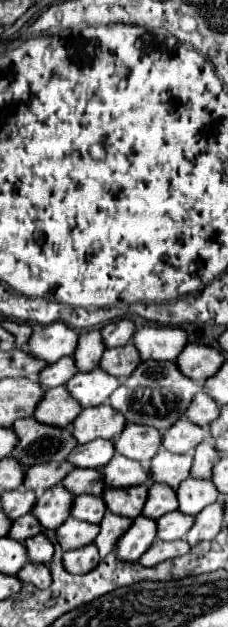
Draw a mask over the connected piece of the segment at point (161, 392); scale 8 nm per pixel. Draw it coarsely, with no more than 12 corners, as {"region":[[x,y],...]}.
{"region":[[142,362],[110,396],[126,422],[166,432],[204,390],[176,362]]}

